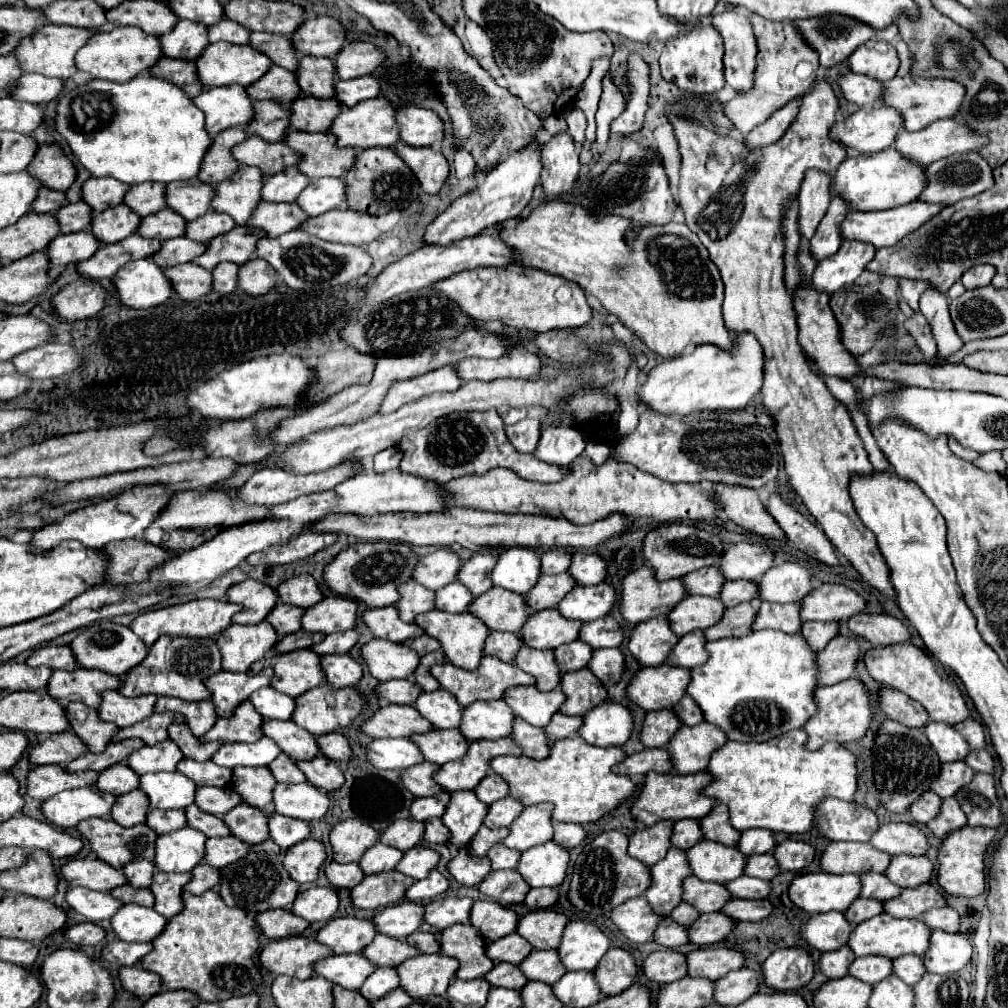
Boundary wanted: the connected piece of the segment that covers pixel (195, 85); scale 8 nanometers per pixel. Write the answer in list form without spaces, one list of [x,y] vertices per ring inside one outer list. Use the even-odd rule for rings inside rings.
[[[163,57],[163,59],[159,59],[159,63],[155,63],[155,67],[151,67],[151,75],[175,83],[191,99],[203,91],[203,85],[197,81],[197,75],[195,75],[195,63],[193,61]]]

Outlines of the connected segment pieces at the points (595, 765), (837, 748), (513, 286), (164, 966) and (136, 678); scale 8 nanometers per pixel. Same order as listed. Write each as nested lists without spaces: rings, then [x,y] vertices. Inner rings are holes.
[[[567,737],[561,741],[555,741],[549,749],[549,757],[541,759],[541,761],[533,761],[527,757],[495,757],[489,763],[489,769],[503,777],[505,783],[509,785],[509,795],[513,799],[519,799],[519,803],[527,805],[537,805],[537,803],[553,803],[553,819],[555,821],[569,821],[569,823],[591,823],[597,821],[599,817],[603,817],[605,813],[609,813],[611,809],[615,809],[621,801],[625,801],[627,797],[631,797],[631,793],[635,791],[635,785],[623,777],[623,775],[615,775],[611,773],[611,767],[619,761],[625,759],[625,753],[619,747],[595,747],[585,743],[581,737]]]
[[[803,729],[787,731],[787,735],[779,735],[775,739],[763,743],[741,743],[741,741],[727,741],[719,751],[713,751],[707,773],[711,775],[711,783],[703,787],[703,795],[715,799],[729,807],[731,825],[737,831],[745,829],[769,829],[775,833],[803,833],[811,831],[813,809],[823,797],[837,797],[845,801],[853,801],[857,791],[857,759],[851,751],[841,747],[839,743],[825,743],[817,751],[809,751],[803,747],[807,735]]]
[[[477,267],[471,271],[461,271],[451,279],[443,279],[433,287],[443,295],[449,295],[453,303],[459,303],[461,311],[475,321],[501,321],[503,325],[515,329],[549,331],[557,327],[579,327],[591,319],[591,307],[587,305],[587,299],[579,285],[533,267]]]
[[[187,891],[181,893],[183,899],[183,911],[175,915],[161,935],[153,939],[153,949],[139,961],[139,965],[147,971],[153,971],[161,977],[165,989],[185,989],[193,991],[201,1001],[223,1001],[235,995],[249,995],[259,983],[259,971],[257,971],[257,951],[259,951],[259,931],[255,927],[255,921],[247,917],[243,909],[227,907],[217,891],[205,891],[203,895],[195,897]]]
[[[159,637],[153,647],[149,647],[147,657],[129,671],[123,679],[119,693],[123,697],[139,697],[153,693],[157,697],[179,697],[187,701],[209,699],[209,691],[203,685],[203,679],[221,671],[221,655],[213,639],[189,639],[189,637]]]

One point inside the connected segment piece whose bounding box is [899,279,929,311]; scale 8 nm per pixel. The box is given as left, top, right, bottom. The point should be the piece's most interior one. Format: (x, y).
(910, 289)

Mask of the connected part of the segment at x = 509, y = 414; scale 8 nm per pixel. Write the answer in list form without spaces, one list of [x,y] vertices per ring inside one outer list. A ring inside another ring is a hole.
[[[526,408],[503,409],[503,411],[499,411],[499,412],[501,413],[505,426],[513,425],[518,421],[525,419],[528,413]]]

